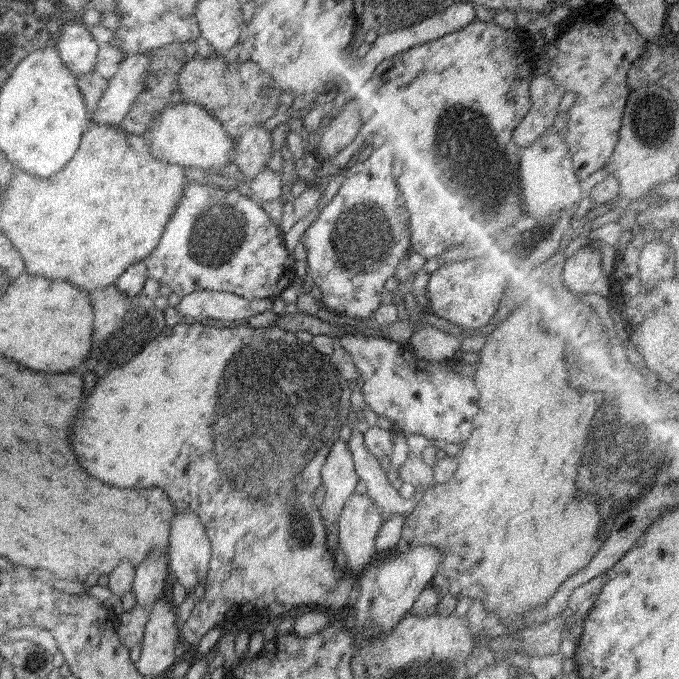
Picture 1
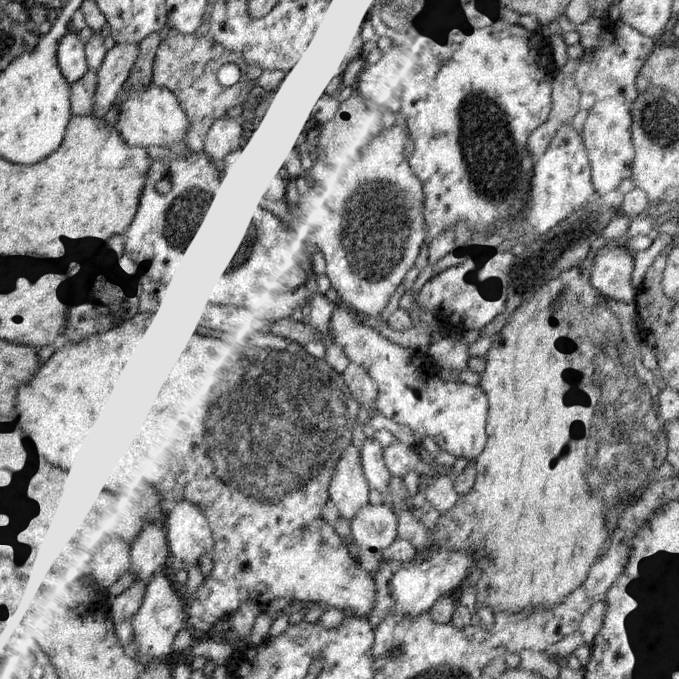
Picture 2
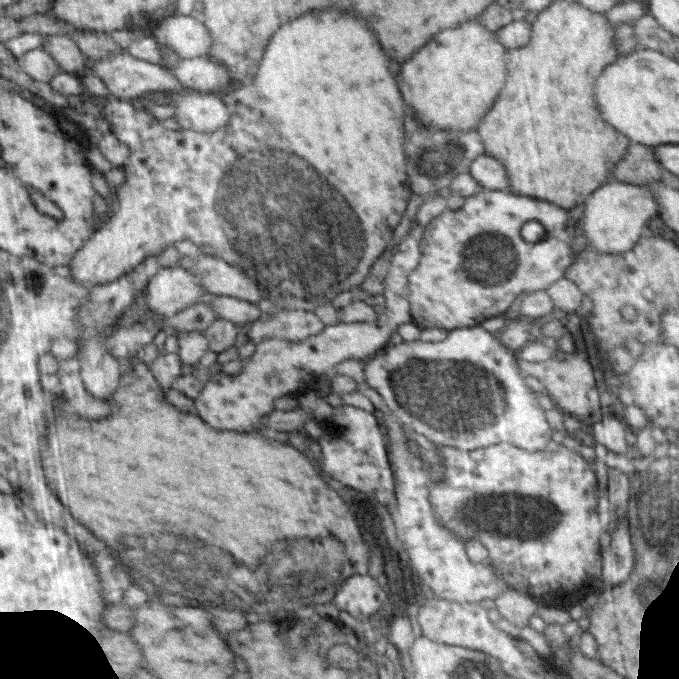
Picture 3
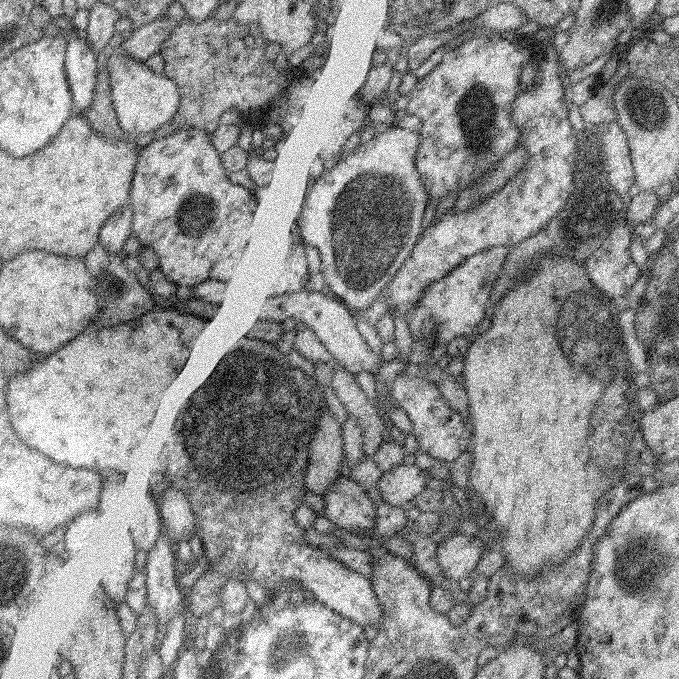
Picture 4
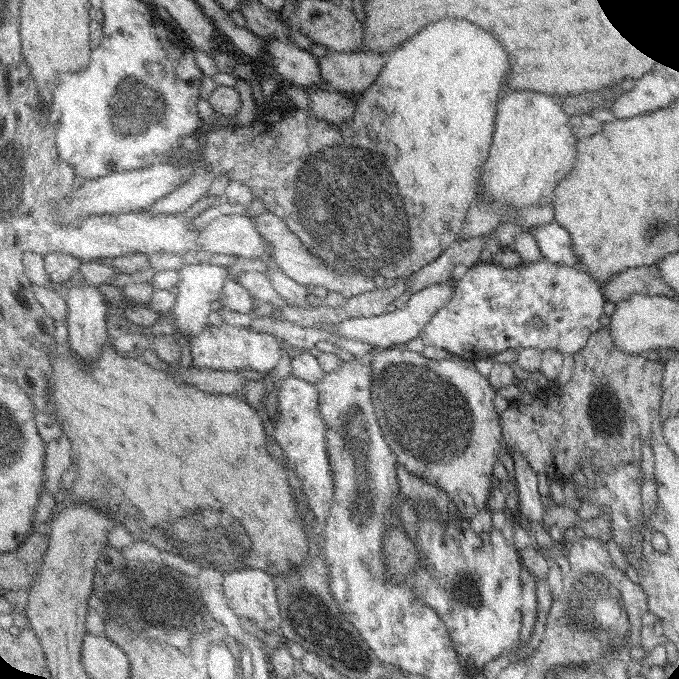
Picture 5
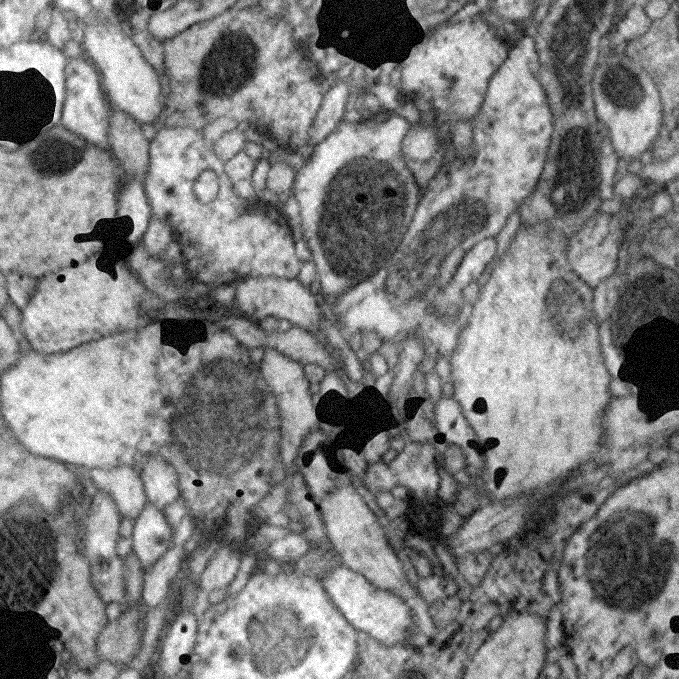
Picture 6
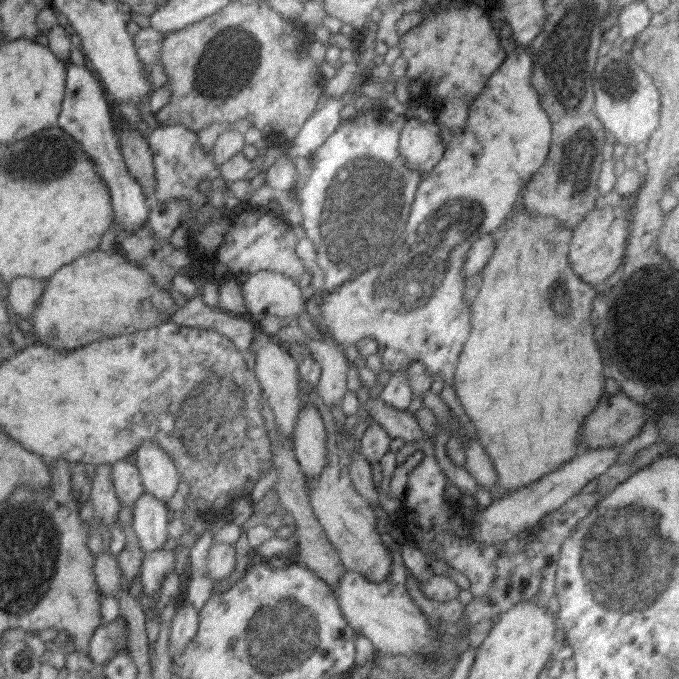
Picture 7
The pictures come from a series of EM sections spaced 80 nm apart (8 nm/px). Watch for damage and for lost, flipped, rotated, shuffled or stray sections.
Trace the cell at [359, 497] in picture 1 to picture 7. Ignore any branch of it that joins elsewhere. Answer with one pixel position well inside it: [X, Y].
[310, 446]

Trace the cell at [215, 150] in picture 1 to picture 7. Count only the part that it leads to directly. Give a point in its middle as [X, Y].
[102, 27]

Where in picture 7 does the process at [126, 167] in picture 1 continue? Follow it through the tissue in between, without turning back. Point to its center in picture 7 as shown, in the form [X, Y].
[24, 210]

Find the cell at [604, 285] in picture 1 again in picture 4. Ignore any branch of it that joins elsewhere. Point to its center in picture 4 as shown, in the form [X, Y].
[611, 269]

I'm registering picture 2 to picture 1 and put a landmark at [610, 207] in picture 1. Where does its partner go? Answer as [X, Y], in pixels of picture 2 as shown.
[635, 218]

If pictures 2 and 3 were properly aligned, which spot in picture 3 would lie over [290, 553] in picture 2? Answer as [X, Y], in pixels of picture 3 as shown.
[157, 205]

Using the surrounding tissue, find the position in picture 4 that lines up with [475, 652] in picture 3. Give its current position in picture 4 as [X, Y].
[627, 124]

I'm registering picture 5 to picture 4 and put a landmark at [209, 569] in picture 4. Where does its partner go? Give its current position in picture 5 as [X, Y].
[255, 95]

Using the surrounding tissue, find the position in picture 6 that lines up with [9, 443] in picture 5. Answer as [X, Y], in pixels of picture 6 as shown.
[625, 534]

